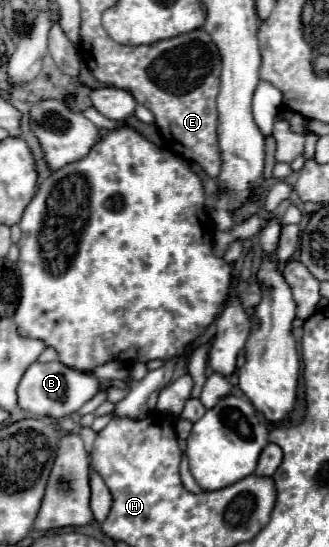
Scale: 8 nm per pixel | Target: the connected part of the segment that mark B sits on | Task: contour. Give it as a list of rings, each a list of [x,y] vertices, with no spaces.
[[[53,360],[53,362],[33,362],[27,368],[27,372],[17,388],[17,394],[19,394],[19,406],[23,410],[27,410],[35,416],[57,420],[57,418],[77,412],[99,390],[101,390],[101,380],[93,372],[75,370],[75,368],[65,366],[59,360]]]

